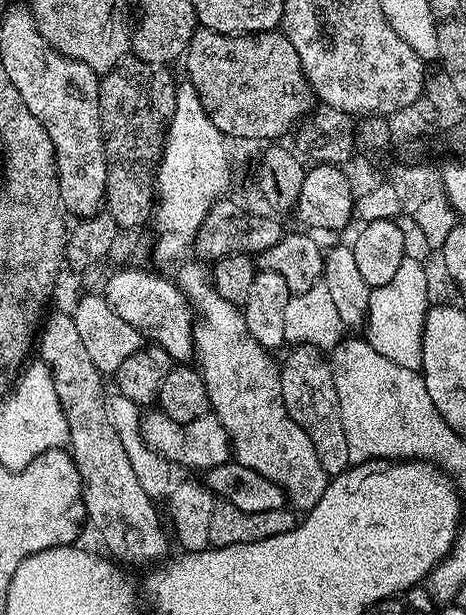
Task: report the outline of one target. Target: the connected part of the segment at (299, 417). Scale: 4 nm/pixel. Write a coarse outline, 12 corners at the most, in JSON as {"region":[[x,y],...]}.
{"region":[[293,345],[280,366],[286,412],[330,476],[350,465],[329,359]]}

